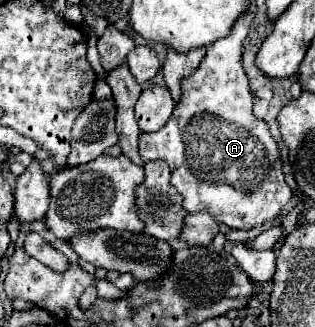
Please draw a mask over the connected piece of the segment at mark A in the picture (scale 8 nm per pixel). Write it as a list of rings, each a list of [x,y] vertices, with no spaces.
[[[244,17],[234,25],[232,33],[208,47],[206,57],[198,69],[182,79],[182,99],[176,105],[170,121],[156,133],[140,135],[140,157],[144,161],[164,159],[170,165],[170,183],[184,197],[184,209],[188,213],[206,211],[232,229],[252,229],[268,219],[274,219],[286,205],[292,203],[292,189],[284,181],[280,169],[280,149],[272,139],[268,125],[252,113],[252,93],[248,77],[242,69],[242,41],[248,35]]]

